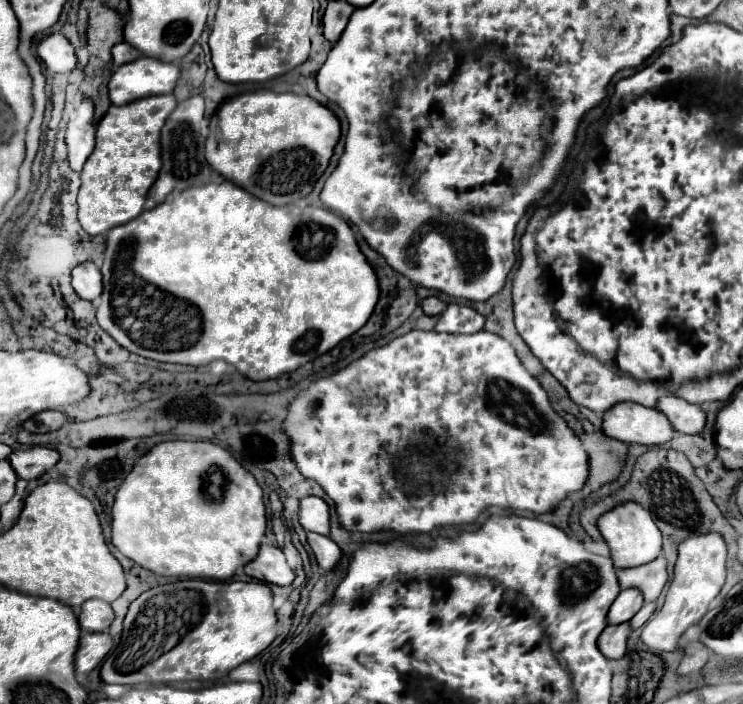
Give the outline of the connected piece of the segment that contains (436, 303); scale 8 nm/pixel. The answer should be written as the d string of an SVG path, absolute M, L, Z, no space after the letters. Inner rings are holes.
M429 296L429 298L421 300L421 308L423 308L425 314L429 314L429 316L437 316L437 314L441 314L441 312L447 308L447 302L439 300L437 296Z

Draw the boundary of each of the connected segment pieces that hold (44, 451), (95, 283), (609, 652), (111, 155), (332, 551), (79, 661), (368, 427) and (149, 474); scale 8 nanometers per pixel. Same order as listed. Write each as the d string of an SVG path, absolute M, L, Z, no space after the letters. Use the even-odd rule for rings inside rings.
M33 446L33 448L17 448L17 450L13 450L9 460L11 460L11 464L13 464L19 478L35 480L59 460L59 454L57 454L55 448Z
M83 262L73 270L71 286L83 300L97 300L103 294L103 276L93 262Z
M627 624L619 626L607 626L599 636L599 652L609 660L619 660L625 654L625 642L631 628Z
M173 94L147 96L125 106L109 106L97 126L97 144L81 172L81 188L77 196L79 222L91 236L107 234L111 228L127 224L143 212L149 188L157 180L161 168L161 128L175 110Z
M307 534L307 542L315 552L317 564L329 572L337 566L337 562L341 560L341 550L339 546L329 538L329 536L321 536L321 534Z
M83 634L79 640L79 648L75 654L75 670L79 674L89 674L93 668L101 664L101 660L109 654L113 647L113 638L103 634Z
M411 330L395 340L391 340L385 346L373 348L367 354L363 354L359 360L351 362L349 366L323 376L319 380L313 380L305 390L297 392L297 396L289 402L287 408L287 416L283 420L283 432L289 436L289 454L291 460L295 462L295 466L299 468L299 472L317 482L319 486L323 486L325 494L331 498L331 502L335 504L337 510L337 518L339 524L347 530L347 532L381 532L381 530L391 530L397 534L427 534L435 528L441 526L463 526L463 524L473 524L479 514L487 508L501 508L501 510L527 510L533 512L537 516L541 514L549 514L555 512L557 506L573 492L579 492L587 478L589 478L589 454L583 448L581 438L575 434L573 428L569 428L569 424L557 414L557 410L553 408L547 392L543 390L543 386L537 382L537 378L533 378L527 368L521 364L521 360L517 358L515 350L511 348L511 344L501 338L499 334L481 330L475 334L441 334L435 330ZM412 447L420 448L419 462L430 462L431 466L427 466L419 480L414 473L402 472L398 470L398 459L409 454Z
M169 440L143 454L121 482L111 508L111 544L139 566L157 576L229 580L239 566L259 554L267 528L263 492L225 448L207 440Z

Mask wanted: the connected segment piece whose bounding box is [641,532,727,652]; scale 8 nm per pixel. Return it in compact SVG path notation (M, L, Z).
M715 532L701 534L701 536L689 536L679 544L679 558L673 568L673 580L669 584L665 604L659 610L659 614L649 620L643 626L641 640L661 652L671 652L677 650L677 640L679 636L693 624L697 624L705 614L711 609L720 608L721 603L711 603L711 600L719 594L723 582L725 582L725 548L723 554L719 548L713 548L719 538Z

